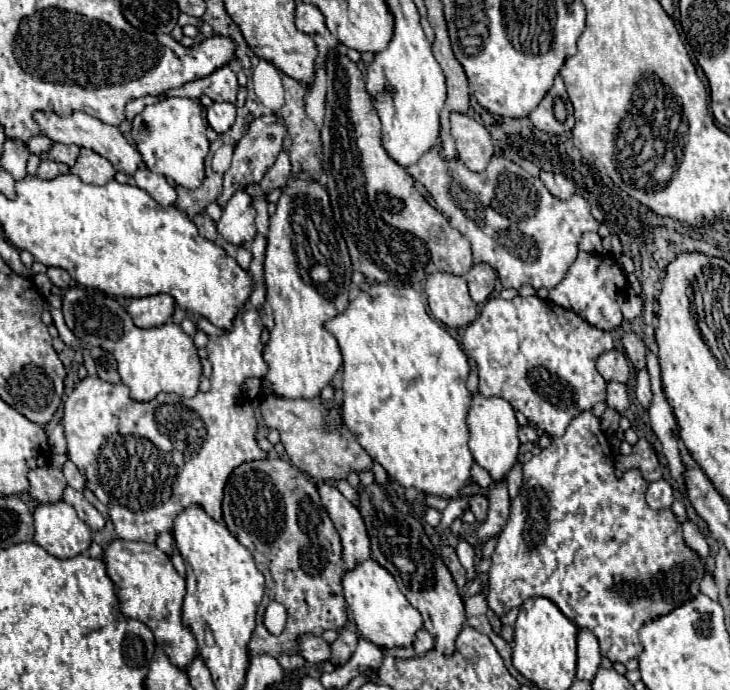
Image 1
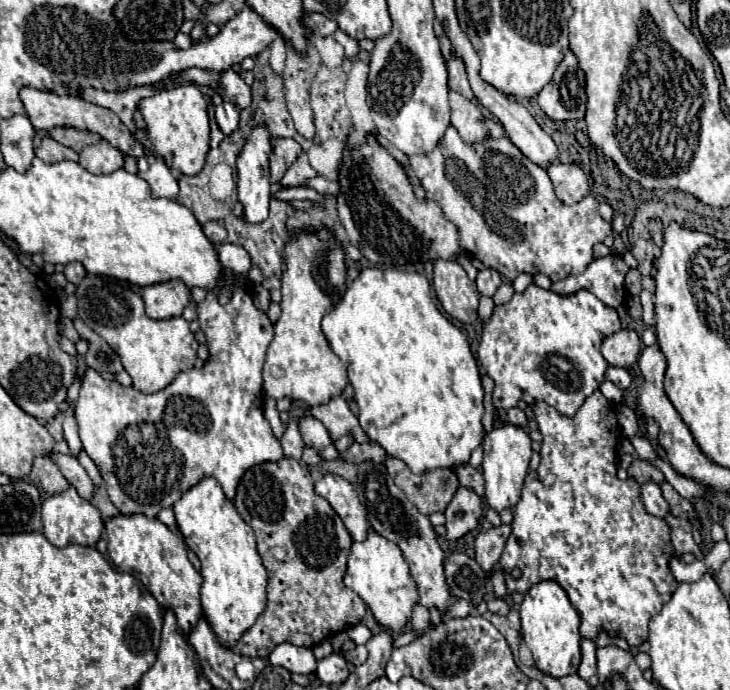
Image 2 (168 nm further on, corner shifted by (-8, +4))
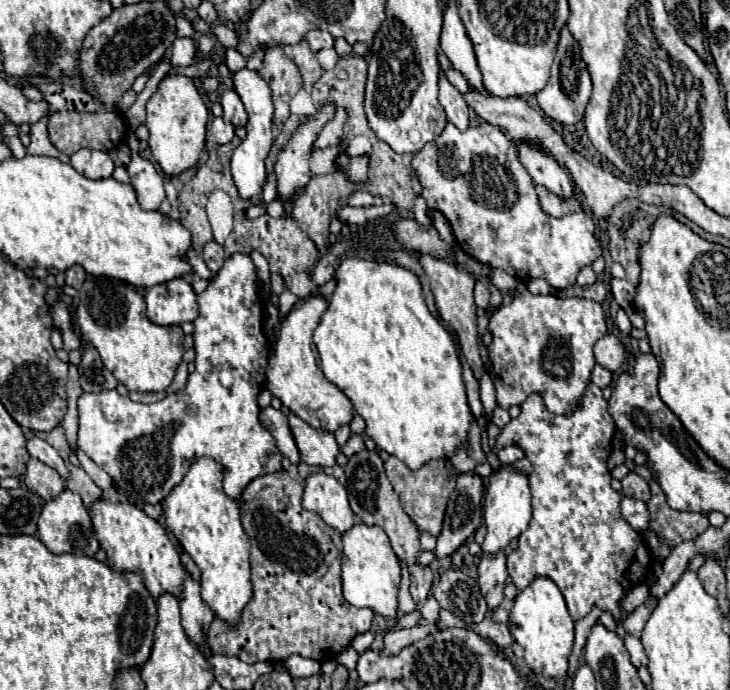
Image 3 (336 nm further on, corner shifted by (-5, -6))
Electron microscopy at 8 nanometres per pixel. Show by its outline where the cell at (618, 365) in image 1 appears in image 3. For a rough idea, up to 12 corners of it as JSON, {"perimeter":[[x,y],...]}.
{"perimeter":[[610,333],[596,341],[594,357],[614,373],[620,371],[626,351]]}

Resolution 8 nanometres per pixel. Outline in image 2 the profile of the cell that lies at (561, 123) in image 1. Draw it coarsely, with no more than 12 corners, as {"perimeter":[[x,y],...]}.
{"perimeter":[[567,51],[537,95],[553,121],[583,119],[583,71]]}

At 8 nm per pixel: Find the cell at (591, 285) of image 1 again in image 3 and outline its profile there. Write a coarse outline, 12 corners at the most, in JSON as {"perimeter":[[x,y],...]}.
{"perimeter":[[602,281],[590,287],[572,287],[560,291],[560,297],[588,297],[602,303],[608,293]]}

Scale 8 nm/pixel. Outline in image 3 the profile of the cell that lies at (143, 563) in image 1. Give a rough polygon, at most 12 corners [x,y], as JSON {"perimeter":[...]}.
{"perimeter":[[100,497],[92,527],[114,571],[136,571],[158,599],[186,569],[156,519]]}

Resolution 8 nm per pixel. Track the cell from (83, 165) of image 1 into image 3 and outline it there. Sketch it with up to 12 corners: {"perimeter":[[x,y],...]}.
{"perimeter":[[80,149],[70,165],[88,179],[106,179],[114,163],[104,151]]}

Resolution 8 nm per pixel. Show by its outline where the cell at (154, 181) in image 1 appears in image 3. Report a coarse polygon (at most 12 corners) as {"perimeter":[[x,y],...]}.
{"perimeter":[[130,131],[130,185],[140,207],[152,211],[166,199],[162,177],[148,159],[138,155]]}

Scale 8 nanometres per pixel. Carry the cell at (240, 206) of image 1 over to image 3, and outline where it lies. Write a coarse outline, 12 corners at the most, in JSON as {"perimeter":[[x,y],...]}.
{"perimeter":[[252,69],[232,73],[246,111],[246,141],[232,155],[244,199],[258,199],[274,141],[268,83]]}

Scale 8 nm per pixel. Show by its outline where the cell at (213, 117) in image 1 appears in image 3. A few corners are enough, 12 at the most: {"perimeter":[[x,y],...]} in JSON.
{"perimeter":[[214,117],[210,131],[218,145],[230,143],[234,127]]}

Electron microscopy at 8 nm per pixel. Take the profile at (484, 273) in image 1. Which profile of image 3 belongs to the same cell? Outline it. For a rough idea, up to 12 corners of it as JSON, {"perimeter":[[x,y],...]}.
{"perimeter":[[476,281],[474,299],[480,309],[488,307],[490,289]]}

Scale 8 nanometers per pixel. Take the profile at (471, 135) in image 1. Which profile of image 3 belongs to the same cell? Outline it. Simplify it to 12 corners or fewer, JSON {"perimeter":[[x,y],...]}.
{"perimeter":[[440,71],[440,105],[448,119],[468,129],[468,105]]}

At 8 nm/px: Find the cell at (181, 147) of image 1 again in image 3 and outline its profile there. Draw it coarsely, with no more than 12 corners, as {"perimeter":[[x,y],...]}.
{"perimeter":[[166,73],[146,103],[164,175],[198,163],[208,109],[194,79]]}

